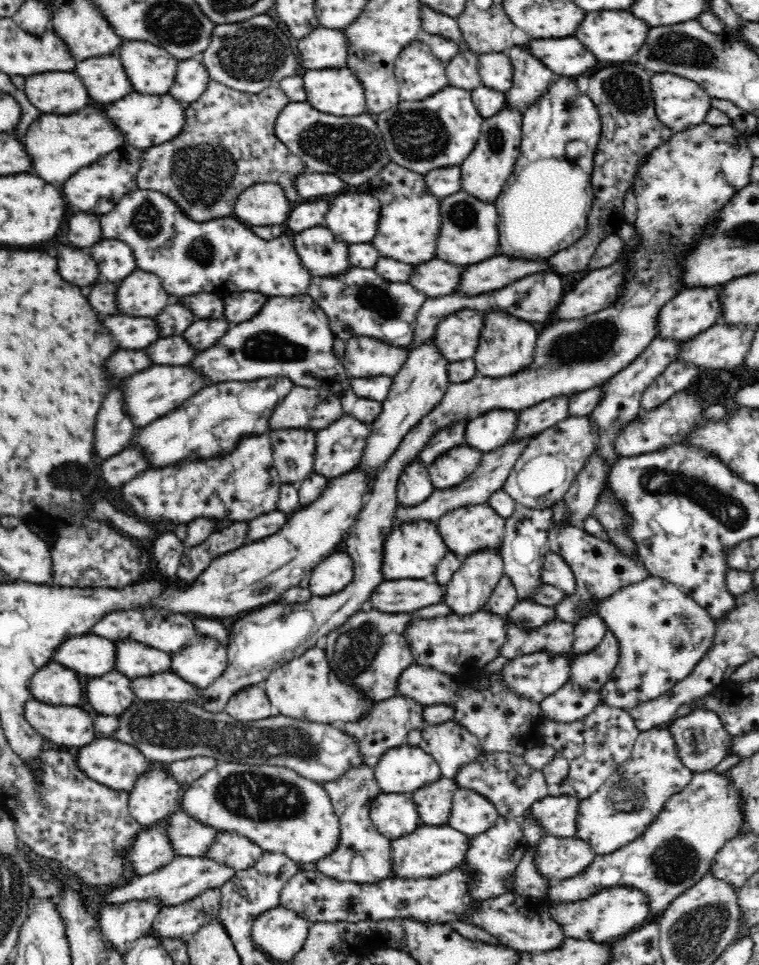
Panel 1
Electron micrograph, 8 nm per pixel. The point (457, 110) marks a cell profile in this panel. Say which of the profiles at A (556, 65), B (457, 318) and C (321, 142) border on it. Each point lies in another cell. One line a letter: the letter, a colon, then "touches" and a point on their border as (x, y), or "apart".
A: apart
B: apart
C: touches (381, 138)

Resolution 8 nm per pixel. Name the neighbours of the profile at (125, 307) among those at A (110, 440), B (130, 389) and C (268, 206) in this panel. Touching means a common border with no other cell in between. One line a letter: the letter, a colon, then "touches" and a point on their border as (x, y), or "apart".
A: apart
B: apart
C: apart

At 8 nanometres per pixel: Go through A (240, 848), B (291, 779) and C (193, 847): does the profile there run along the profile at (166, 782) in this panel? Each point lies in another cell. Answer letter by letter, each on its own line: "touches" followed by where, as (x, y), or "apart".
A: apart
B: touches (179, 802)
C: touches (171, 813)

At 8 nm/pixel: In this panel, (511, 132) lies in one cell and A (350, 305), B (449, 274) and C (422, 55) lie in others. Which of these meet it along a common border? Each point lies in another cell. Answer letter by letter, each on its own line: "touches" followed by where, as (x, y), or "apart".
A: apart
B: apart
C: apart

